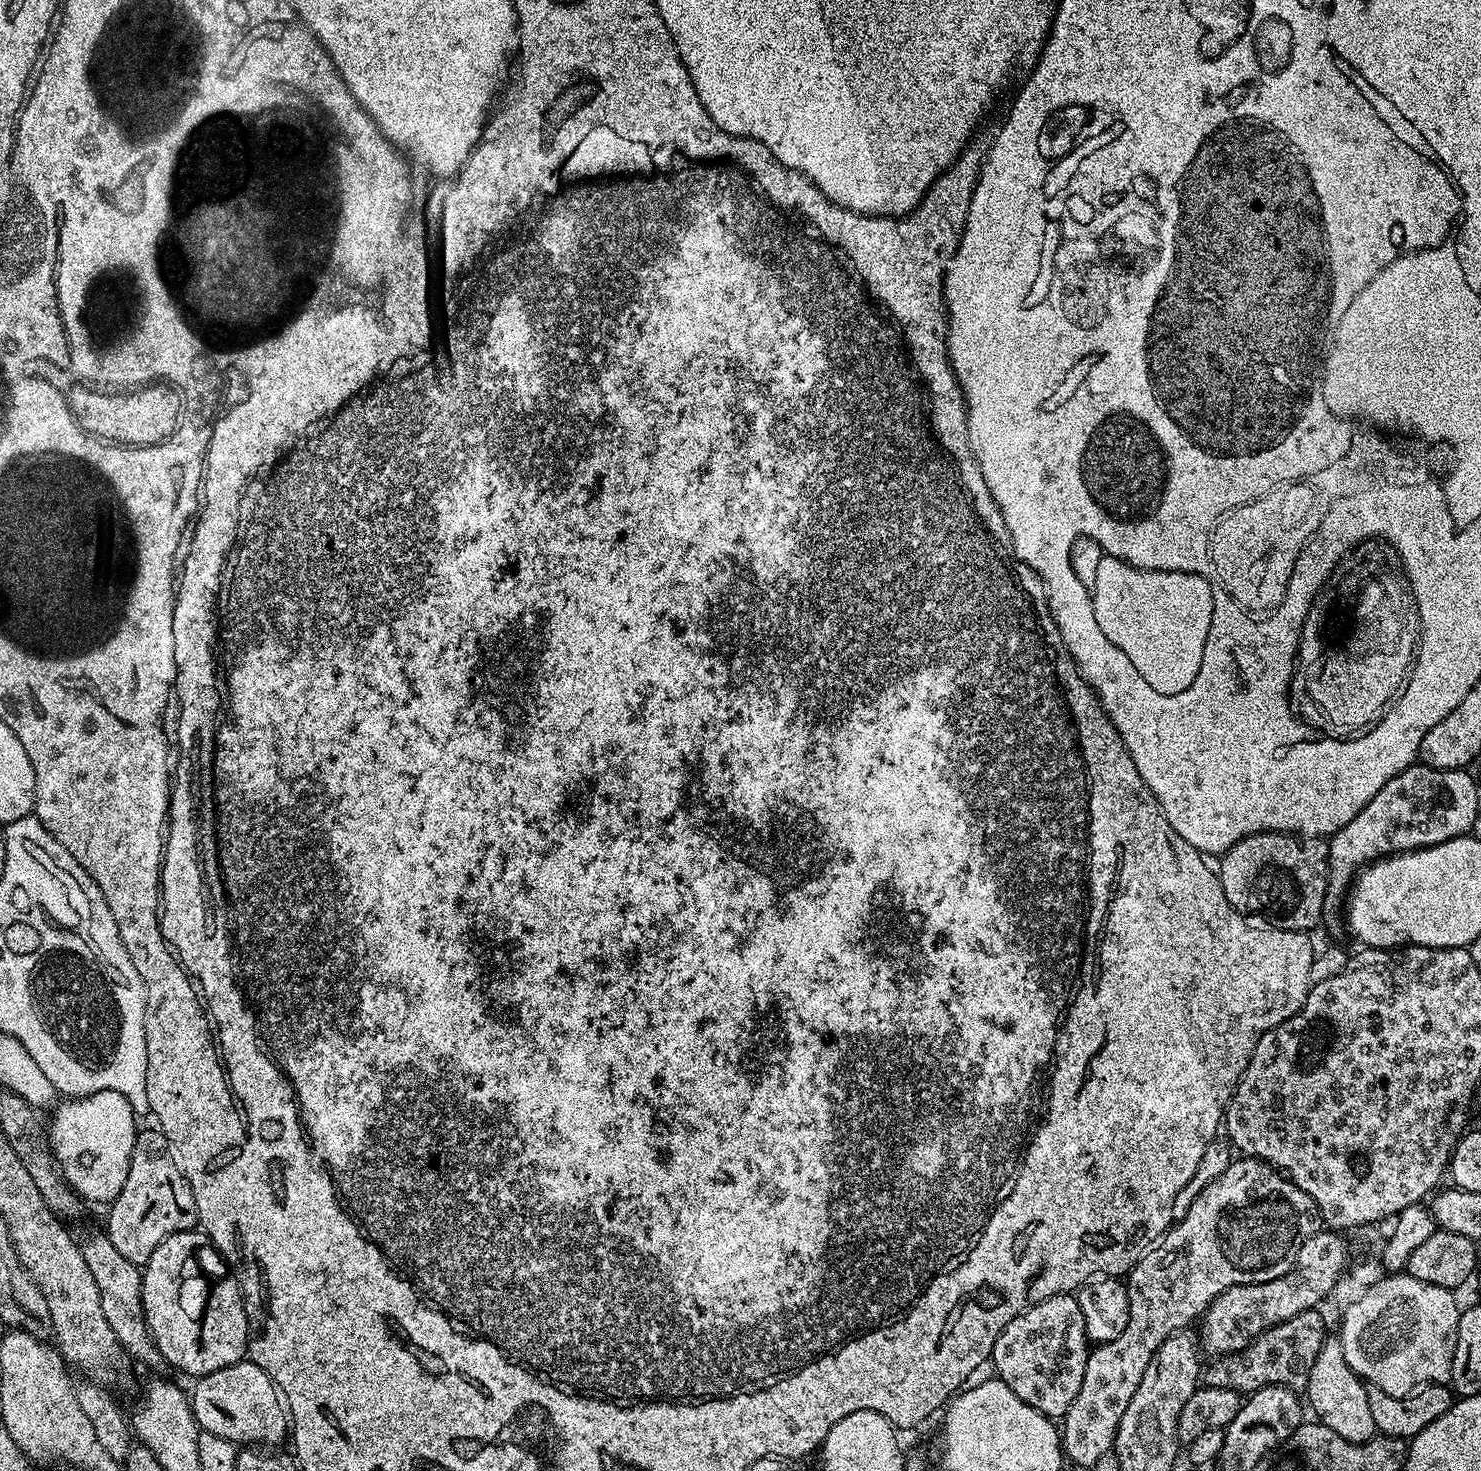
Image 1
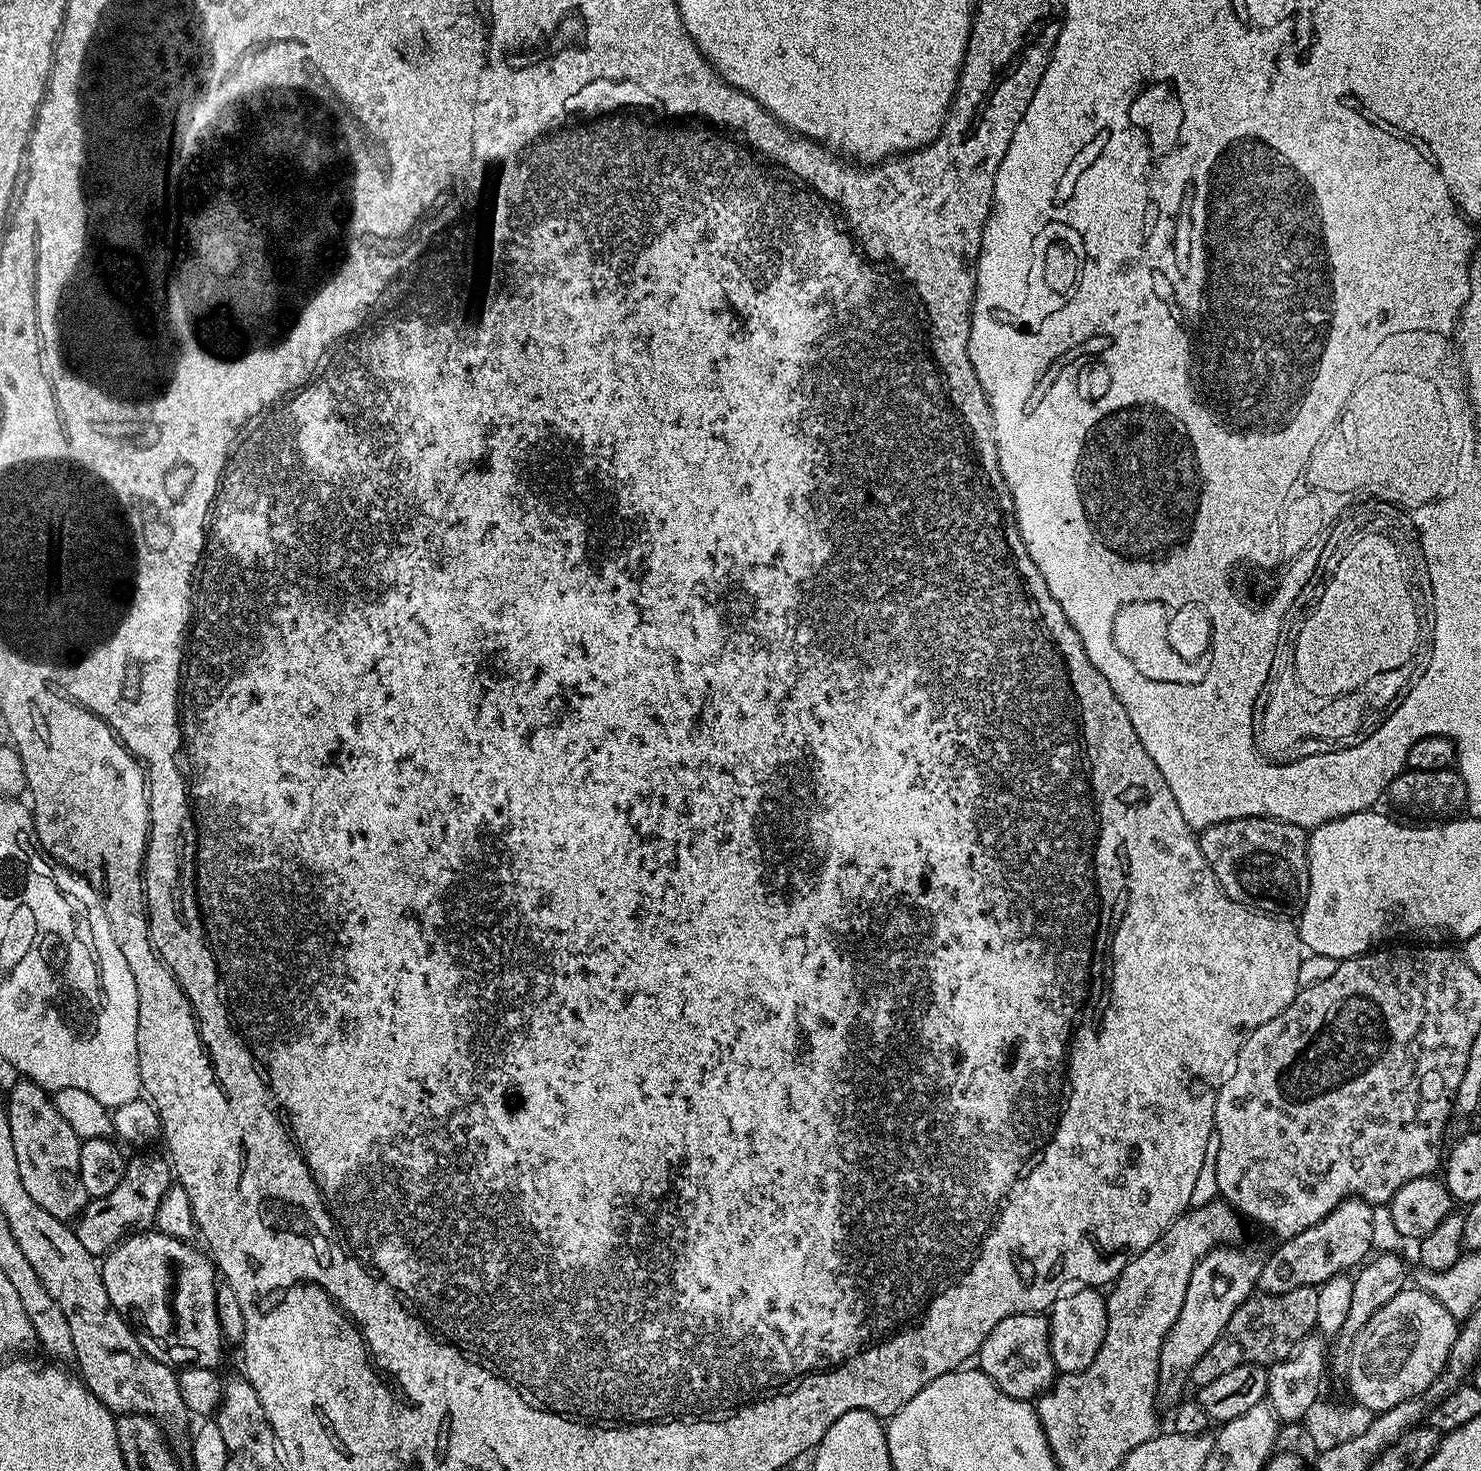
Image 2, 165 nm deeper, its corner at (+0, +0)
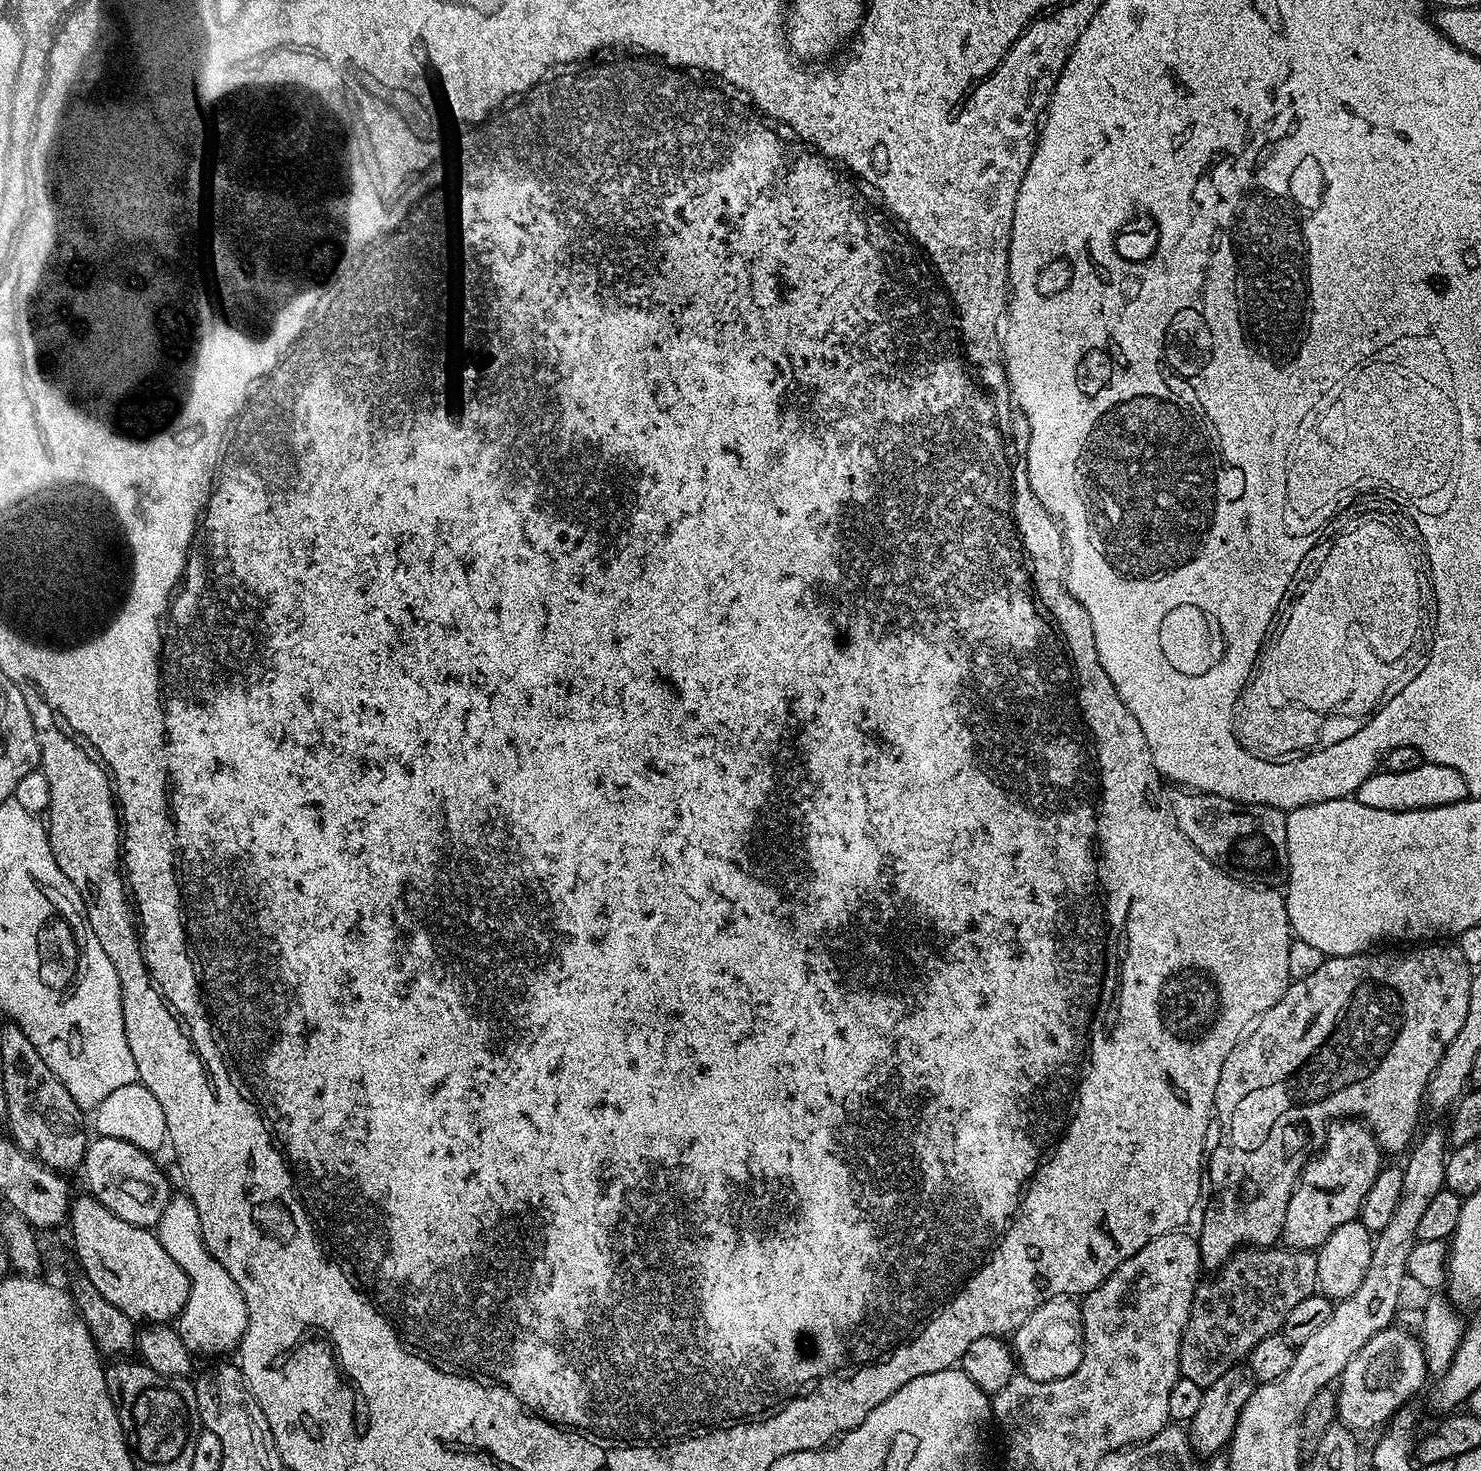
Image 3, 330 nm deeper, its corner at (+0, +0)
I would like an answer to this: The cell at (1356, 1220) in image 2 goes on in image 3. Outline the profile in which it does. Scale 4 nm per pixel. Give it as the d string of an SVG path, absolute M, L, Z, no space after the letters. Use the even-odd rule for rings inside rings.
M1341 1118L1332 1121L1326 1129L1327 1140L1323 1148L1313 1155L1292 1191L1290 1206L1286 1206L1286 1222L1284 1223L1283 1247L1298 1252L1310 1252L1319 1248L1330 1238L1330 1234L1343 1223L1355 1221L1360 1214L1360 1207L1370 1194L1370 1186L1374 1186L1374 1178L1382 1167L1382 1149L1376 1143L1376 1137L1367 1123L1356 1118Z

